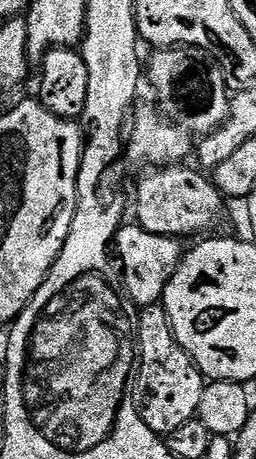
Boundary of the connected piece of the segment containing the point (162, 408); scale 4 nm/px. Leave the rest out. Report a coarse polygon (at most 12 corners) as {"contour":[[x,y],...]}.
{"contour":[[162,305],[138,312],[133,391],[165,437],[198,416],[205,377]]}

